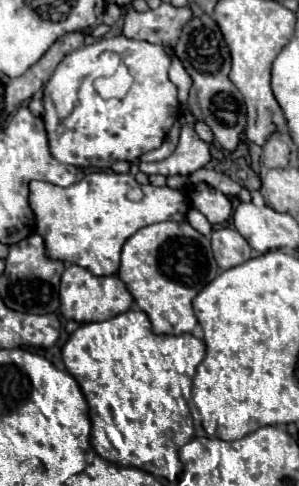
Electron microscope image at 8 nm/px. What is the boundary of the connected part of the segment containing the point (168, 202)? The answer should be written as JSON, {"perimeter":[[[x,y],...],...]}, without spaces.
{"perimeter":[[[92,172],[68,188],[32,180],[28,202],[36,216],[36,234],[42,234],[46,242],[46,254],[54,260],[82,266],[94,276],[112,276],[120,266],[122,244],[134,232],[156,222],[182,222],[186,218],[190,210],[190,196],[186,192],[148,184],[140,186],[144,198],[130,202],[126,192],[134,186],[138,186],[138,182],[132,174],[116,172]]]}

